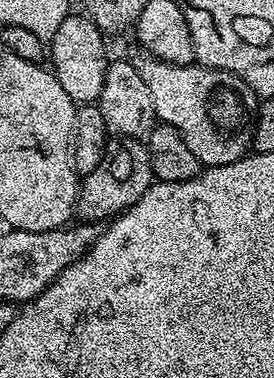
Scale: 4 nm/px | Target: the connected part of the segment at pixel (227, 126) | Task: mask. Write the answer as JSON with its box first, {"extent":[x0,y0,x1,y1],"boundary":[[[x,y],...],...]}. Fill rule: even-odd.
{"extent":[134,54,254,168],"boundary":[[[147,54],[135,57],[134,63],[138,74],[142,74],[142,82],[146,82],[146,90],[150,90],[157,121],[178,130],[201,165],[213,168],[238,162],[249,155],[254,116],[244,97],[246,85],[243,80],[219,68],[205,68],[195,62],[166,64]]]}

